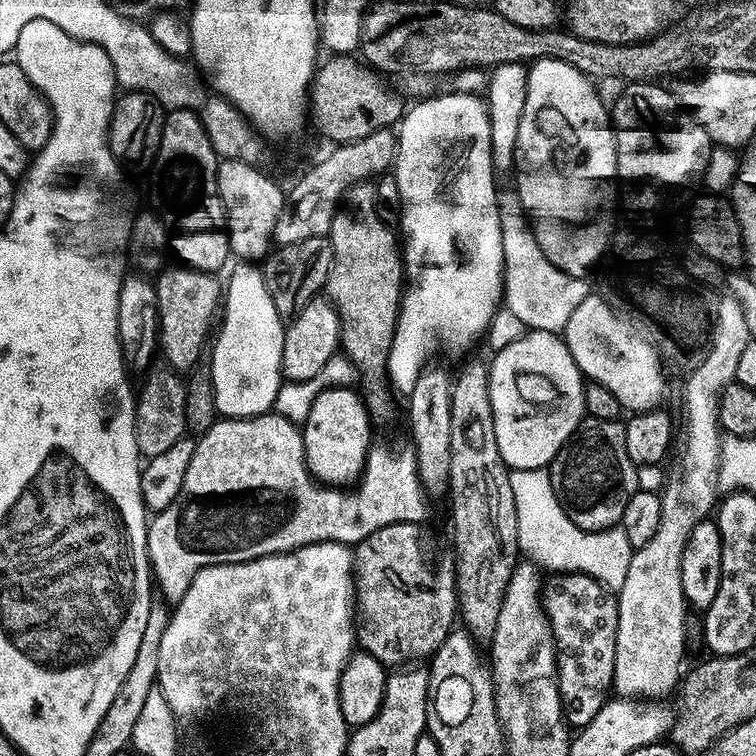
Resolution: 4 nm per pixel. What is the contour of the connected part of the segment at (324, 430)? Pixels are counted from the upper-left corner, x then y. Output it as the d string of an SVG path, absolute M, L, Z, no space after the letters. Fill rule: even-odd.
M355 387L325 388L314 398L314 406L310 406L310 414L302 425L304 457L321 484L348 486L359 477L368 460L368 450L374 444L371 423L368 405Z

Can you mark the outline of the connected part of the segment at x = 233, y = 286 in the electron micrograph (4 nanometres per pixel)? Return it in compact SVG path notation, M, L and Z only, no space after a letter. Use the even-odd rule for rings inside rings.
M237 261L236 266L232 270L232 274L228 280L226 280L226 285L224 288L224 305L222 308L222 316L224 312L224 320L222 322L222 330L216 340L214 350L211 349L210 355L212 357L212 366L211 366L211 376L212 381L214 382L214 394L215 394L215 404L217 413L227 419L244 419L246 417L252 416L261 416L265 412L271 411L271 408L275 405L277 392L280 389L282 383L282 373L281 373L281 358L282 358L282 346L284 345L284 330L285 323L281 318L279 312L274 306L274 302L267 290L265 284L265 278L263 274L263 269L252 263L251 261Z

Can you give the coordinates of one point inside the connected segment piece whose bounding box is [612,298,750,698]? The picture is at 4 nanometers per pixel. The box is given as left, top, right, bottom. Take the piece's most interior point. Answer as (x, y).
(650, 642)

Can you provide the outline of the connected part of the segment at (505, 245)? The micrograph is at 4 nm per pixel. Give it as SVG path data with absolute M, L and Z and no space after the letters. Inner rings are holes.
M514 190L501 191L500 225L502 226L502 254L504 255L503 303L533 332L563 333L570 314L590 295L588 280L566 274L542 254L538 238L532 233L532 225L520 196Z

